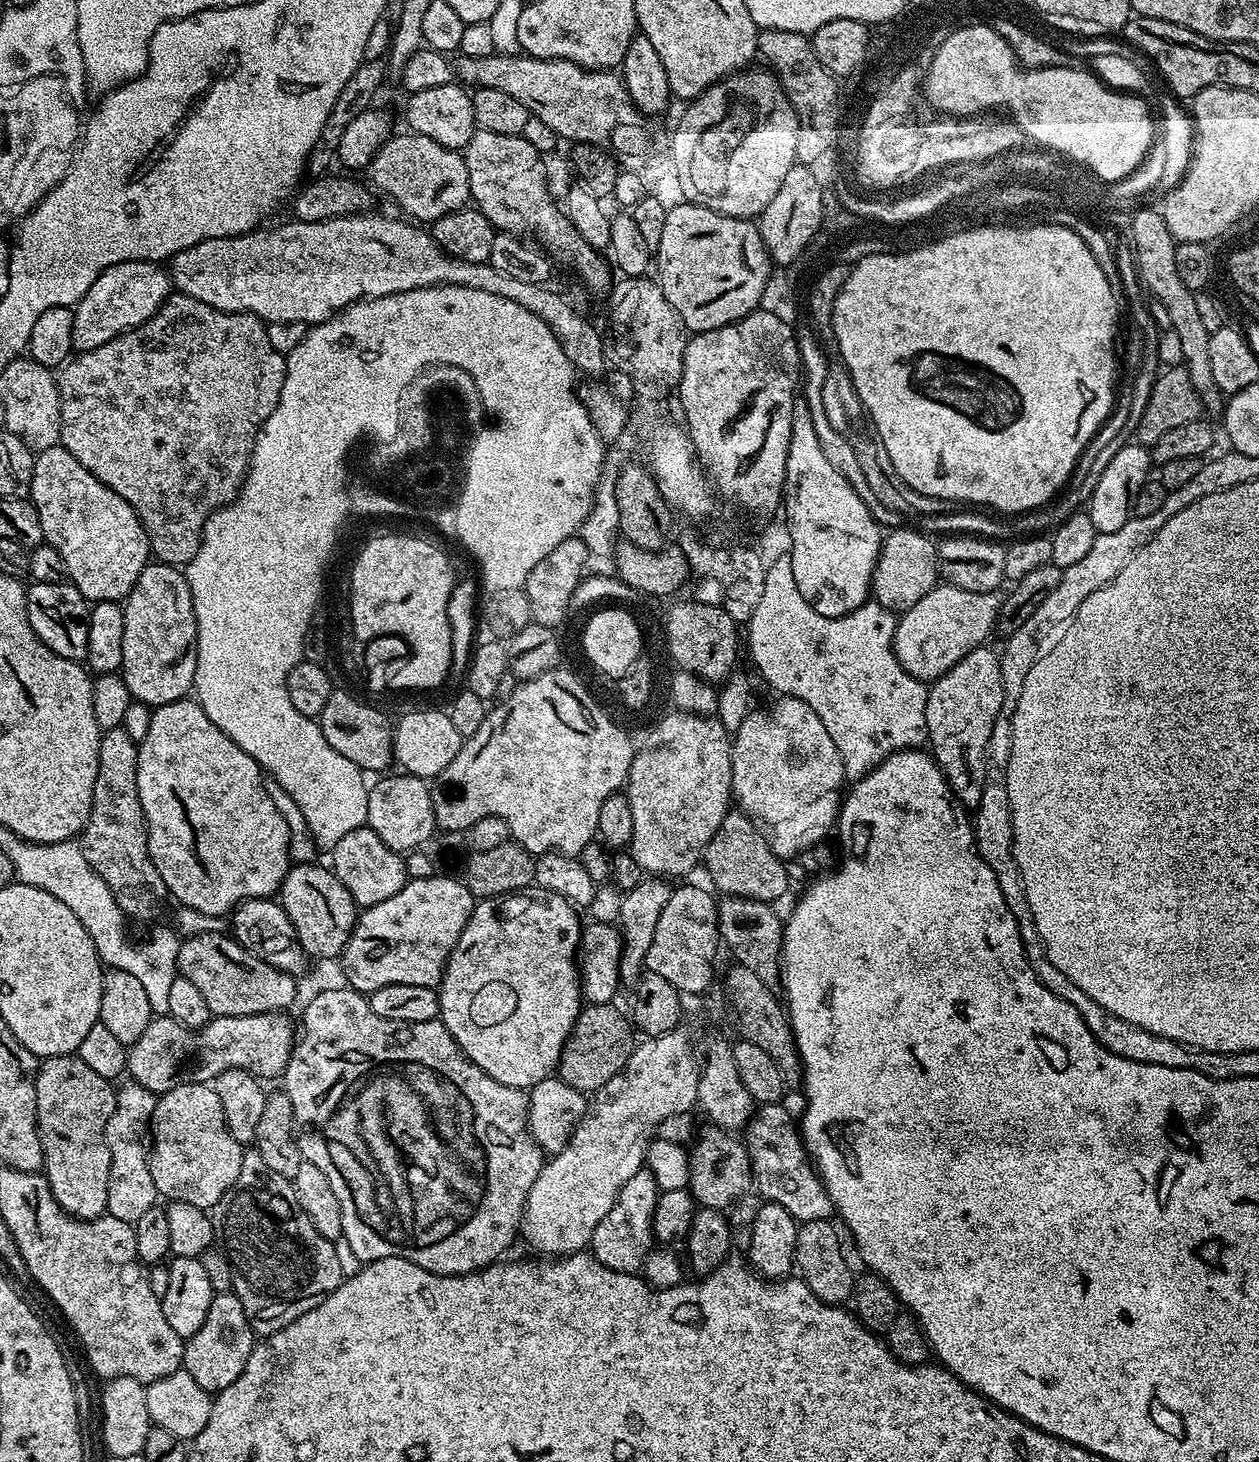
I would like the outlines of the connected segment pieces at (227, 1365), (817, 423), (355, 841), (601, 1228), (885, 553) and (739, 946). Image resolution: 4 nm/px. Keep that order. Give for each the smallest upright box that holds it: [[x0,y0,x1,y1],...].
[[183,1292,254,1394],[795,327,898,526],[330,826,410,909],[590,1170,660,1274],[871,527,938,614],[716,896,782,986]]

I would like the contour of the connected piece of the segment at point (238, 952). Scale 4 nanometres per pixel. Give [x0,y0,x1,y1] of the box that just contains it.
[177,932,297,1016]

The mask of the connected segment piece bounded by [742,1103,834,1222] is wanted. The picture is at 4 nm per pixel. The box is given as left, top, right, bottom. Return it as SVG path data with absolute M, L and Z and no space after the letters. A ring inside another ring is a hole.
M783 1103L759 1105L743 1129L742 1140L747 1147L748 1157L752 1163L752 1182L755 1191L760 1191L764 1195L765 1201L782 1205L798 1222L828 1220L834 1212L832 1199L828 1197L824 1181L820 1179L819 1171L810 1159L810 1152L805 1145L801 1129L797 1125L796 1128L792 1125L792 1120L788 1117L788 1112L784 1107Z

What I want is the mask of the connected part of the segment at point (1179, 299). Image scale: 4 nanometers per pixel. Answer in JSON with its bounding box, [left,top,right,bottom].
[1130,208,1226,413]

